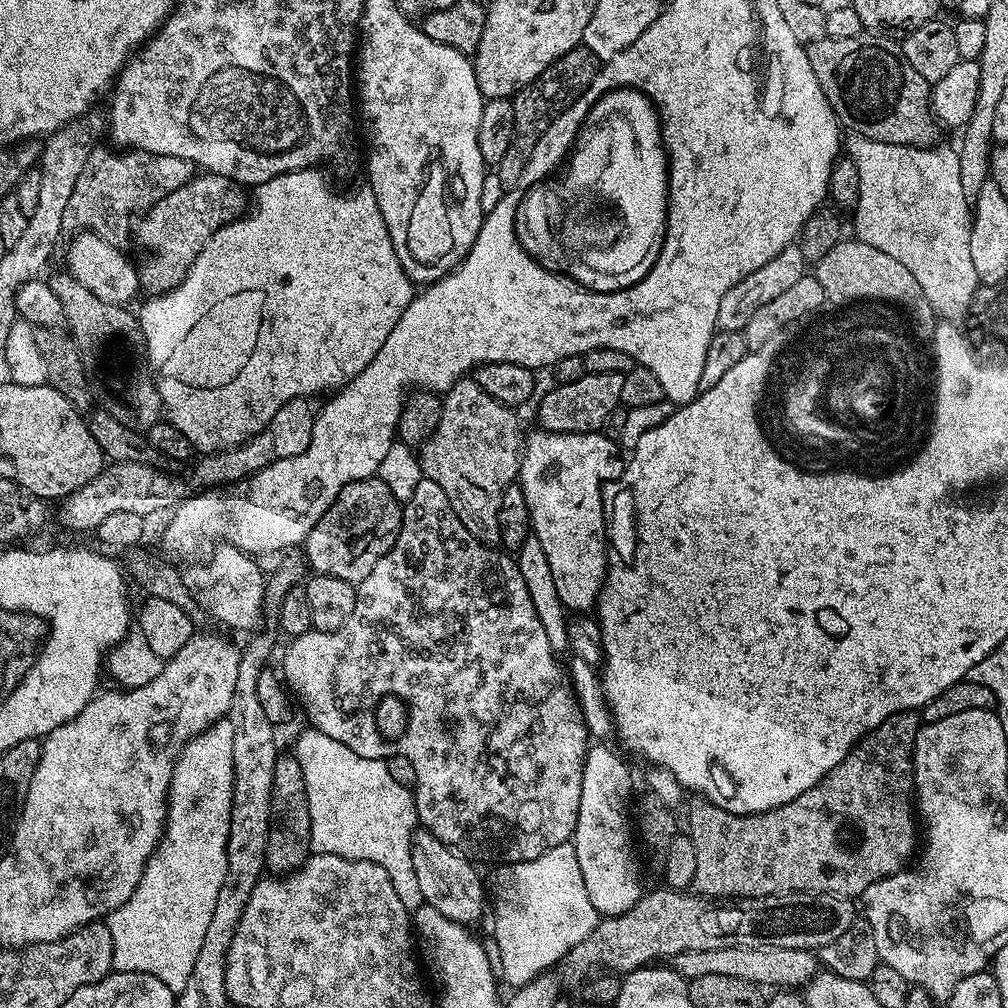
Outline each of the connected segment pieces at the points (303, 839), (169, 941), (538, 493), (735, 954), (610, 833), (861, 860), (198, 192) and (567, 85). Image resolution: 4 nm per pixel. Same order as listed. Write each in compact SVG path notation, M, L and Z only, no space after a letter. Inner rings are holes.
M277 755L272 771L270 830L268 831L266 858L264 859L269 873L287 874L304 865L310 855L308 835L311 821L302 766L297 762L295 755Z
M198 736L188 744L183 756L180 757L178 765L178 782L173 783L172 791L168 794L168 818L164 822L164 836L160 844L154 850L152 857L146 862L142 870L142 878L130 894L130 898L118 910L114 910L106 917L106 923L110 930L112 939L112 966L117 972L145 972L159 981L165 983L166 988L171 992L181 992L186 987L186 982L190 979L191 971L194 970L194 958L198 958L198 949L202 946L202 937L206 934L206 926L210 926L210 918L214 915L214 904L218 902L218 890L222 890L222 882L226 874L226 854L228 853L228 831L226 831L226 802L232 802L232 783L228 780L228 772L220 770L222 764L200 764L200 742ZM224 792L224 808L204 808L206 802L212 798L220 796Z
M536 430L532 437L527 437L526 443L522 448L520 458L520 475L518 483L520 489L526 494L526 506L530 514L530 532L536 536L542 544L543 553L546 554L546 562L550 564L550 574L553 575L555 589L558 592L558 598L561 600L565 609L574 611L576 614L584 614L587 608L595 609L597 607L600 591L604 588L604 577L608 574L608 542L606 539L606 492L604 496L604 483L615 482L619 480L624 472L626 463L625 457L622 455L621 449L618 447L617 441L612 440L609 436L605 436L603 431L595 432L545 432Z
M758 946L757 948L723 948L722 950L686 950L671 957L671 967L689 981L702 978L702 974L726 974L726 978L738 978L747 984L761 986L784 980L787 976L817 975L818 960L809 949L786 946Z
M596 742L589 747L588 752L584 755L584 769L582 770L582 802L578 802L578 822L576 823L576 834L574 843L576 845L576 861L582 870L582 882L586 886L586 894L590 898L590 902L596 907L597 913L601 917L617 916L626 910L630 910L630 906L634 906L639 902L642 895L642 887L640 888L640 860L636 857L636 852L632 849L632 836L634 840L634 828L628 825L628 799L632 796L632 772L628 769L628 764L615 752L612 748L607 748L607 743Z
M915 711L899 712L890 718L886 718L886 722L882 722L882 726L878 726L873 732L861 738L849 750L846 758L842 758L842 762L838 762L838 766L834 766L834 770L827 772L818 783L810 786L810 790L798 794L798 798L794 798L782 806L771 808L765 812L734 814L730 810L722 810L722 806L710 802L704 796L693 795L691 797L692 802L690 800L687 805L687 808L689 807L688 816L692 822L690 835L694 842L694 854L698 854L698 866L694 870L692 888L699 895L709 898L767 898L797 892L806 892L813 896L860 898L874 882L901 871L911 861L908 859L911 858L912 851L914 851L914 856L918 848L918 820L914 815L914 785L912 783L912 747L914 746L916 731L919 730L921 723L921 717Z
M196 174L177 192L170 193L143 213L144 221L136 228L136 240L148 251L140 264L138 260L140 288L144 292L171 292L184 279L205 241L216 231L218 222L227 221L241 211L238 197L224 196L228 187L230 181L227 176Z
M581 46L562 54L548 69L534 82L521 88L515 96L511 97L514 106L514 134L510 138L510 146L502 162L494 165L494 175L502 182L504 189L518 186L518 178L522 178L522 170L526 170L526 162L530 162L530 154L534 154L534 146L538 138L590 86L592 79L598 71L597 61L587 48Z

